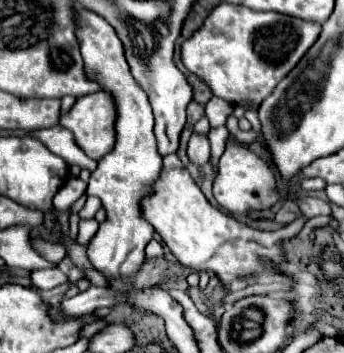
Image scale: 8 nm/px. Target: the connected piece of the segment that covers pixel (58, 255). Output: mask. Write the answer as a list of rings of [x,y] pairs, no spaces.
[[[36,238],[36,240],[32,240],[32,246],[34,246],[34,250],[42,252],[42,256],[44,256],[48,262],[54,262],[54,264],[60,264],[60,262],[64,260],[64,256],[66,256],[64,248],[58,246],[56,242],[50,242],[50,240]]]

